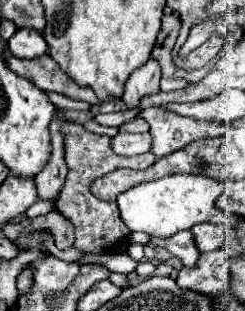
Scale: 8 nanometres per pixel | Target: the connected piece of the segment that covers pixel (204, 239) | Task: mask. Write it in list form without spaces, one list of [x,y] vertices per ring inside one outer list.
[[[210,222],[196,224],[192,226],[192,234],[200,252],[218,250],[226,242],[226,232],[220,230],[220,224],[210,224]]]

